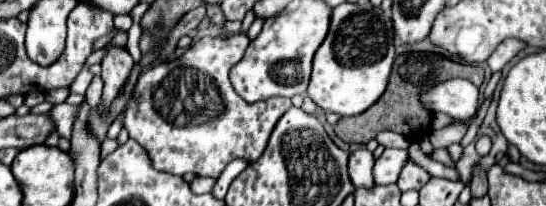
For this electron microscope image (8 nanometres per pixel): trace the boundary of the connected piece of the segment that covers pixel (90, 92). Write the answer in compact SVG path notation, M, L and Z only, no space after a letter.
M96 76L94 80L92 80L92 84L88 86L88 90L86 90L86 102L90 104L90 108L96 108L98 104L100 104L100 96L102 96L102 78L100 76Z

